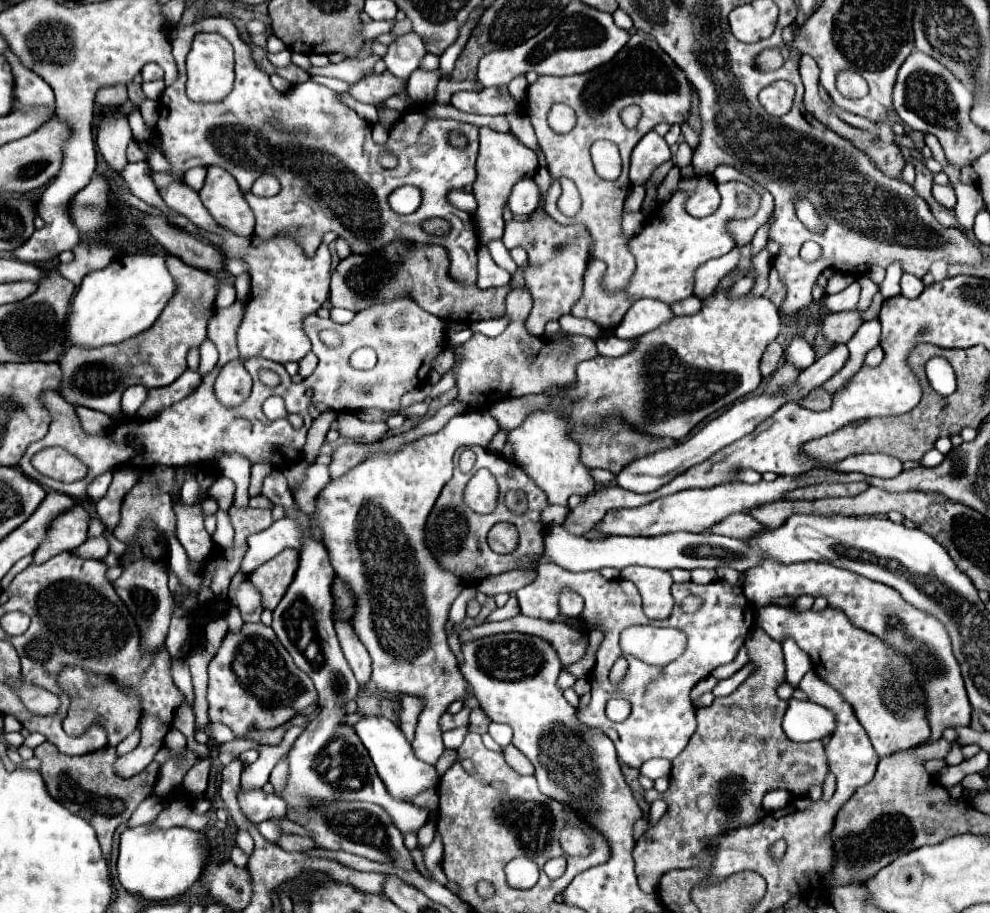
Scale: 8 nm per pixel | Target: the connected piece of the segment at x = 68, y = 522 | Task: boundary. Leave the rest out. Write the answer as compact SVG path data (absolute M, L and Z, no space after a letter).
M76 506L74 510L68 510L66 514L58 516L52 522L52 530L46 536L46 542L42 542L40 548L36 550L34 562L42 564L62 550L70 550L70 552L76 550L88 538L86 536L88 522L90 522L90 514L82 506Z

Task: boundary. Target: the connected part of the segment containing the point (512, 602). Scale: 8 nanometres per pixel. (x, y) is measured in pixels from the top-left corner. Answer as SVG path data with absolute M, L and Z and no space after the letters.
M512 595L508 602L500 608L497 608L486 619L487 622L502 621L510 619L520 613L520 608L516 596Z

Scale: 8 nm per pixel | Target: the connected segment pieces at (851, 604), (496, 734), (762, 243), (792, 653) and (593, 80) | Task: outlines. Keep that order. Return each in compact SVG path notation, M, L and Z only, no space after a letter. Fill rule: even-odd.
M764 558L760 564L744 572L744 596L754 602L758 608L766 606L772 598L798 598L798 596L824 596L828 606L842 610L848 620L868 634L880 638L888 648L898 652L912 664L912 670L918 674L918 682L924 690L926 698L926 718L930 720L932 738L930 742L938 740L942 730L948 726L970 726L972 706L968 702L968 694L962 682L960 666L952 654L950 638L942 622L934 620L934 616L914 608L908 604L898 590L858 576L856 572L836 568L826 562L792 562L784 564L778 560Z
M492 722L488 732L490 732L490 736L492 736L502 748L506 748L506 746L512 742L512 728L506 726L506 724L496 724L496 722Z
M768 222L768 226L764 228L762 226L762 230L758 230L758 234L754 236L754 240L752 240L752 258L758 254L758 252L762 252L762 249L766 246L766 242L768 242L768 238L766 238L766 232L768 232L768 228L770 228L770 222Z
M794 638L784 640L784 664L786 664L786 682L792 684L794 688L802 680L802 676L812 670L812 662L804 650L798 648Z
M636 32L614 58L622 58L622 62L610 60L608 64L604 64L604 68L600 66L592 72L576 74L576 76L562 76L562 78L540 76L534 84L530 84L528 96L522 102L522 108L526 106L526 114L532 120L532 126L538 136L538 144L546 154L548 170L554 178L554 182L548 190L548 196L544 200L544 210L556 222L560 222L564 226L566 224L584 224L588 228L588 232L592 234L592 240L594 240L592 250L590 250L592 258L604 260L608 266L606 276L604 276L604 286L608 290L622 290L622 286L626 286L626 282L630 280L630 276L636 270L634 256L628 250L630 238L622 234L622 226L620 226L624 200L630 190L630 180L628 180L630 154L632 154L636 142L644 134L654 130L654 126L658 126L660 122L682 124L690 116L692 84L688 82L686 74L672 62L672 58L648 34ZM556 102L568 104L576 110L578 124L576 124L574 132L556 134L548 126L546 118L548 118L552 104L556 104ZM630 104L638 104L642 108L642 118L640 118L638 126L632 130L624 128L624 124L620 120L620 110ZM596 140L610 140L620 148L624 168L622 168L620 178L614 182L602 180L594 172L594 166L590 160L590 146ZM560 178L570 178L576 184L580 198L582 198L582 208L572 218L564 216L556 206L556 202L560 198Z

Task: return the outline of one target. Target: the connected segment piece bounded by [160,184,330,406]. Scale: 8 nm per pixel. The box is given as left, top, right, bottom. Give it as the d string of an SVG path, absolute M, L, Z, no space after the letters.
M172 184L166 190L160 190L162 200L178 214L186 216L198 228L204 228L210 234L222 238L222 252L230 258L240 258L248 264L248 274L252 278L250 300L237 332L237 346L240 358L228 362L214 384L216 396L224 406L238 406L250 394L252 378L246 374L244 360L252 356L262 356L274 362L300 362L310 350L310 338L304 332L304 318L316 314L326 298L330 286L330 250L328 244L320 244L314 258L308 258L302 246L290 234L278 234L274 238L258 238L256 234L242 238L228 228L220 226L200 202L198 192L186 184Z

